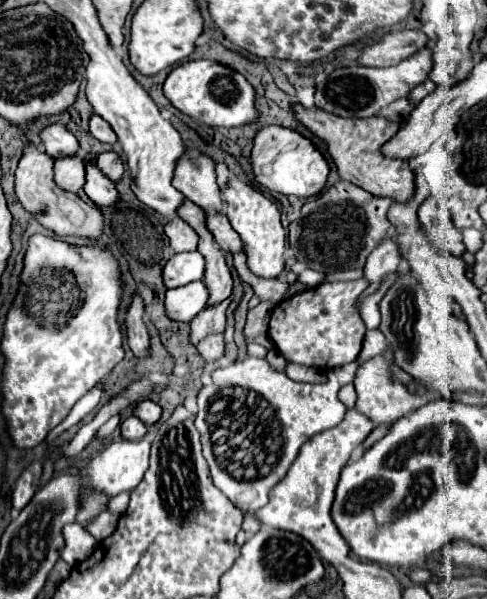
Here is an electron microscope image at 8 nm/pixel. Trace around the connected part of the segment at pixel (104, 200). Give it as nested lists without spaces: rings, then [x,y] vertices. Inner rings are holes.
[[[86,161],[86,195],[98,205],[98,207],[108,207],[114,205],[118,199],[118,191],[110,179],[98,171],[94,161]]]

